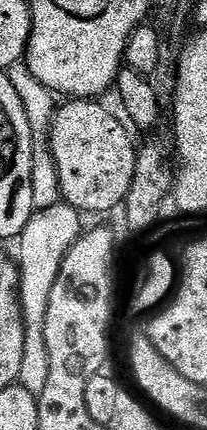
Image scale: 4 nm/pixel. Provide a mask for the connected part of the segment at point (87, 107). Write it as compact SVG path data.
M69 99L65 106L53 114L53 126L49 128L49 150L53 153L55 167L59 171L62 198L76 207L82 215L89 213L109 213L120 206L129 194L131 179L135 175L138 146L133 145L127 130L121 126L122 118L101 106L97 99Z

